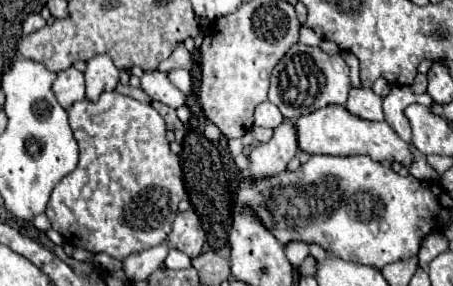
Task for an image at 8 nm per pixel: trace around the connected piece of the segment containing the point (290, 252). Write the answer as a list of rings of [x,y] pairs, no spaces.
[[[295,241],[295,243],[289,243],[285,247],[285,255],[295,267],[299,267],[303,263],[303,259],[309,257],[309,247],[305,243],[301,243],[301,241]]]

